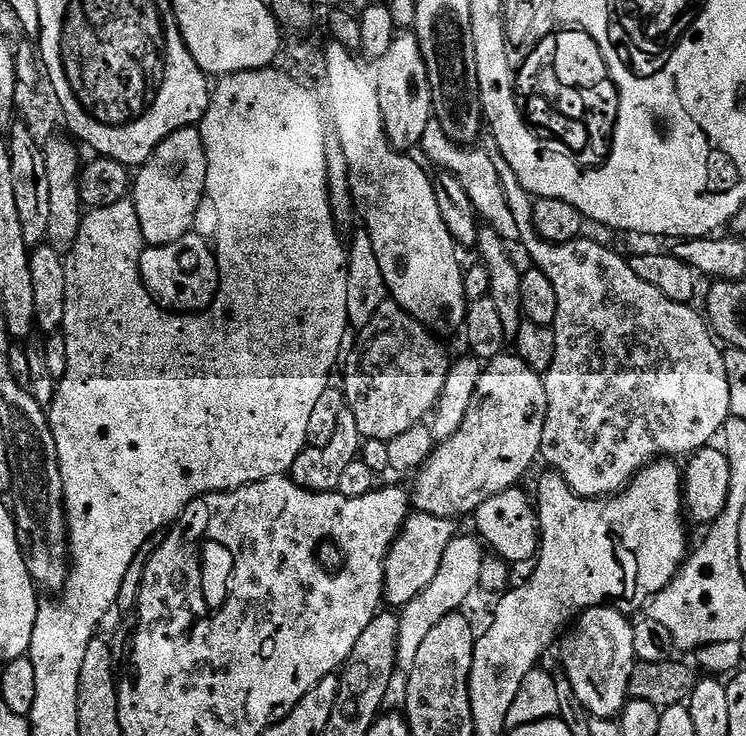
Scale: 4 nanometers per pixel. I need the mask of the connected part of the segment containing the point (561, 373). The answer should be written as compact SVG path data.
M491 134L485 135L482 140L482 147L485 152L490 154L490 158L494 162L494 170L498 170L498 178L502 182L502 190L506 194L506 202L510 202L510 210L514 210L514 222L518 222L518 230L520 231L519 243L524 244L524 248L528 251L528 256L532 259L531 263L538 270L542 270L542 274L546 274L546 278L550 278L550 283L554 285L554 290L558 294L558 318L556 319L554 325L554 331L556 333L556 349L554 350L554 362L550 366L548 372L543 373L544 385L546 386L546 402L548 403L548 409L546 410L546 426L542 430L542 446L540 447L540 456L542 460L548 463L547 467L551 471L557 472L558 475L563 478L566 482L566 486L570 486L570 490L574 490L576 496L586 496L589 498L607 498L609 496L616 495L621 489L625 488L630 481L632 481L633 476L637 472L642 471L647 464L651 464L652 461L661 458L683 458L691 457L693 452L698 452L702 448L709 447L713 443L712 440L721 435L724 431L724 423L728 421L730 415L730 385L727 381L726 374L726 362L724 361L724 352L722 351L721 345L718 343L717 337L713 335L710 331L709 325L706 323L705 317L700 316L695 312L695 307L689 306L687 304L679 304L674 302L670 298L666 298L666 294L662 294L662 290L654 290L654 286L649 286L647 282L642 282L642 278L638 278L638 274L634 274L631 263L627 259L623 260L616 252L611 252L604 244L599 244L596 240L587 240L587 238L581 238L578 240L571 240L570 242L562 242L561 244L555 244L554 242L546 242L541 238L538 233L534 230L534 210L532 209L534 203L534 197L531 192L526 191L522 186L522 182L518 182L518 174L514 174L514 170L510 170L510 162L506 162L506 158L502 158L502 154L498 151L498 142L494 139Z

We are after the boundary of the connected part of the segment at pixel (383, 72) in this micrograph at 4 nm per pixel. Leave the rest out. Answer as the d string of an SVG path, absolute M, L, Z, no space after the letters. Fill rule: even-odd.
M404 30L397 34L390 50L386 50L386 54L382 54L382 58L375 65L374 79L378 102L382 105L384 129L390 142L401 150L415 149L422 134L426 134L426 126L434 118L428 67L422 58L415 31Z

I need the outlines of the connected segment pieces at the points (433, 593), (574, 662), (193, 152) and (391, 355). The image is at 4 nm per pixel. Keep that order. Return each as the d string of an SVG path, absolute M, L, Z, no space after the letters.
M458 534L453 538L450 546L446 546L446 554L442 554L442 566L438 566L438 574L434 574L434 582L430 582L430 586L426 586L426 590L422 590L422 594L418 594L414 602L405 604L399 613L400 629L398 630L398 658L396 659L399 670L394 674L394 678L390 678L387 699L389 705L403 705L408 685L408 672L412 669L414 657L418 655L418 646L422 646L426 634L430 634L430 630L434 630L434 626L438 626L442 618L446 618L451 612L461 611L465 607L463 604L467 602L468 595L479 584L486 591L496 592L495 594L503 593L509 587L509 565L499 558L491 558L492 560L484 564L485 545L475 535L472 536Z
M611 606L587 608L563 637L564 649L560 652L560 660L564 663L562 672L568 676L579 701L592 718L619 717L630 700L630 674L638 663L632 625L633 621L625 613Z
M199 127L183 128L170 134L147 162L139 165L130 199L138 210L138 231L144 235L144 244L155 246L178 242L191 232L194 210L206 195L206 150L200 137Z
M388 298L378 306L377 313L359 333L356 355L351 356L343 365L342 391L346 406L354 414L364 440L389 441L398 438L398 434L406 434L406 430L421 423L435 409L446 386L450 367L450 359L436 340L439 339L418 323L405 308L398 306L395 300Z

